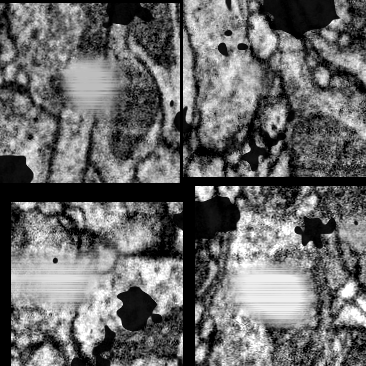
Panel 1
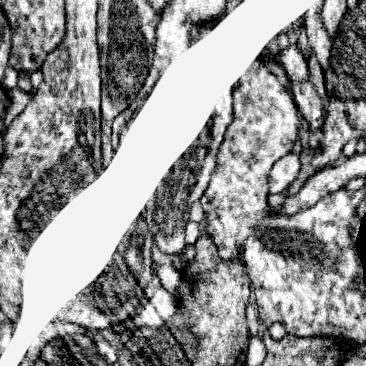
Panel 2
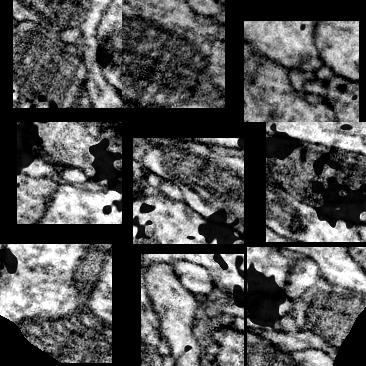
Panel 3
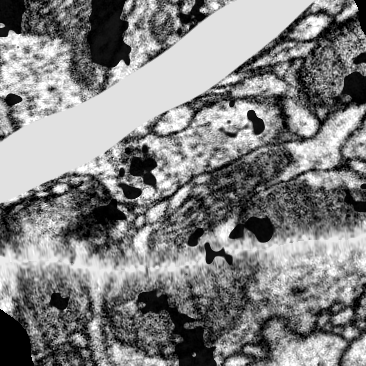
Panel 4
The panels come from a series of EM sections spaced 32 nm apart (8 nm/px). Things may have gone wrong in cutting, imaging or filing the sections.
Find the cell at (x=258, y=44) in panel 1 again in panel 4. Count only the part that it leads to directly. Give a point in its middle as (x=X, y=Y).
(x=179, y=115)

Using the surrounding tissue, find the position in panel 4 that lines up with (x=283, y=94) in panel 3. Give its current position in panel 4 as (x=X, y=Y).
(x=308, y=312)

